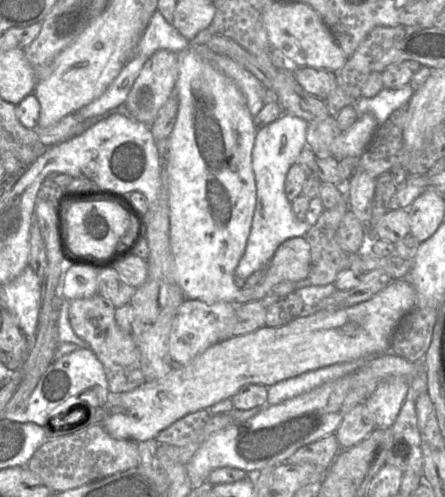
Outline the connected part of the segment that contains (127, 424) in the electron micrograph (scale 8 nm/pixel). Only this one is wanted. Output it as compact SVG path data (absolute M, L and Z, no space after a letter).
M401 278L392 280L370 300L354 306L305 313L284 326L263 326L253 332L217 342L186 365L175 365L163 378L144 383L128 392L109 393L103 406L105 417L102 426L116 439L145 442L155 439L162 430L185 415L231 398L245 385L262 384L268 387L310 370L388 352L398 323L415 305L415 289L405 278Z

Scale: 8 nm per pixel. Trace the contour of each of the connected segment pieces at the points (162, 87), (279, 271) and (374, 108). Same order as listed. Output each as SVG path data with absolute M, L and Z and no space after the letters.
M168 50L155 52L142 67L124 105L116 111L151 125L159 110L175 93L177 76L177 53Z
M304 237L283 242L269 262L265 280L254 291L254 299L259 300L271 294L272 288L281 281L307 278L310 260L310 246Z
M409 84L399 89L383 88L372 98L360 97L354 106L359 116L371 113L381 126L395 110L406 106L413 94Z

